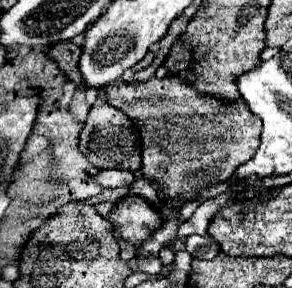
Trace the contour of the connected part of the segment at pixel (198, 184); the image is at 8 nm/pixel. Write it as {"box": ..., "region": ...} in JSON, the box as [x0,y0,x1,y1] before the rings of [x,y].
{"box":[107,75,261,199],"region":[[[167,75],[163,79],[149,79],[145,83],[137,81],[125,81],[119,87],[113,85],[113,89],[107,89],[109,103],[117,109],[121,109],[133,123],[139,127],[143,135],[143,167],[141,173],[143,177],[157,181],[161,189],[169,197],[179,197],[179,199],[195,199],[197,191],[205,189],[205,177],[207,179],[227,179],[237,165],[249,161],[261,143],[261,119],[245,105],[245,99],[223,99],[215,95],[207,95],[197,91],[189,81],[183,81],[177,75]]]}

